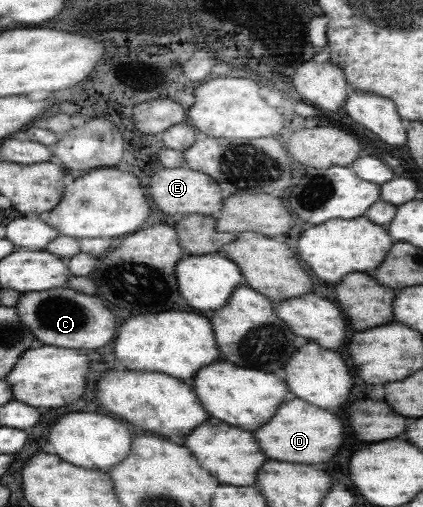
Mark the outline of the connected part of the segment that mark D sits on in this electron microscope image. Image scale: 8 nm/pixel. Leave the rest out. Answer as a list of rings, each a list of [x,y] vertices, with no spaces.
[[[291,400],[283,410],[279,410],[279,418],[275,422],[269,422],[263,426],[263,430],[257,430],[259,442],[263,442],[263,450],[271,454],[273,460],[281,462],[303,462],[303,464],[317,464],[317,462],[329,462],[333,456],[337,456],[343,440],[345,440],[345,422],[319,406],[313,406],[305,400]]]

